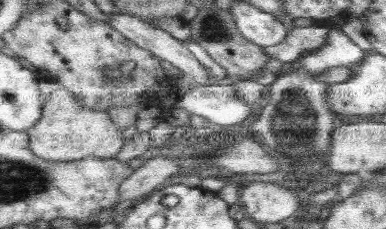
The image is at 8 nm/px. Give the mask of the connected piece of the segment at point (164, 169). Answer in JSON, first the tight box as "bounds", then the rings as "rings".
{"bounds":[118,155,184,203],"rings":[[[158,155],[145,165],[136,168],[133,173],[118,187],[118,203],[132,199],[148,197],[152,192],[163,187],[170,177],[179,175],[179,162],[184,159]]]}

